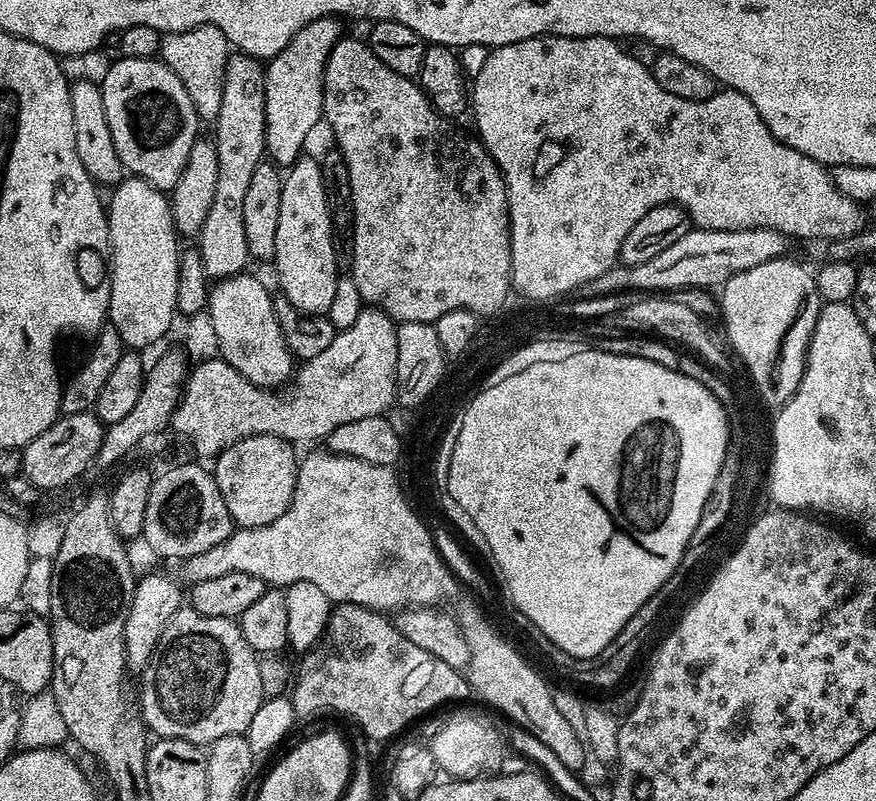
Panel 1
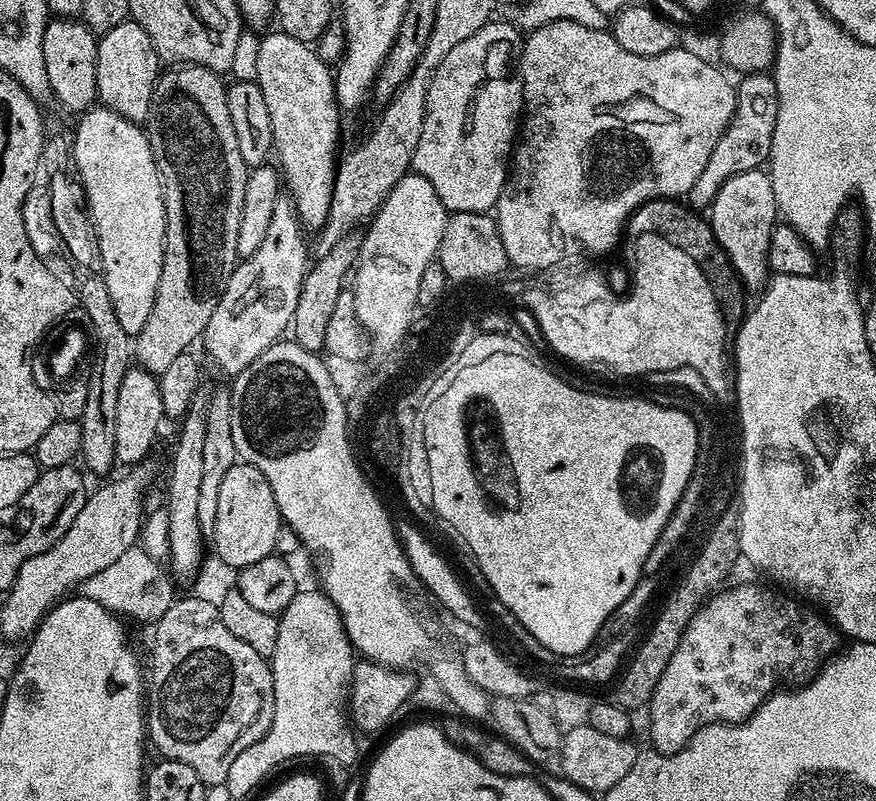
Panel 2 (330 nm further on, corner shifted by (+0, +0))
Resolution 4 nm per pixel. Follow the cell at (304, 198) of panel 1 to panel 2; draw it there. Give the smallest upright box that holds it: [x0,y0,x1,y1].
[255,31,342,230]

